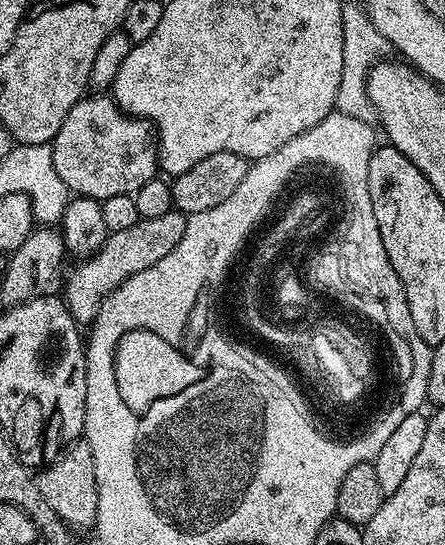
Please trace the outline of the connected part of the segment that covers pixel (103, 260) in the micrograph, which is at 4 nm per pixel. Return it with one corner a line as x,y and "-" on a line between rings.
173,209
170,213
162,213
162,217
139,219
137,223
130,225
130,229
111,232
100,251
77,262
80,264
69,275
67,272
66,282
62,287
62,298
68,304
77,324
91,324
96,318
101,299
113,287
120,286
134,273
150,269
150,265
162,261
162,257
166,257
166,253
170,253
178,245
187,224
188,215
177,209

